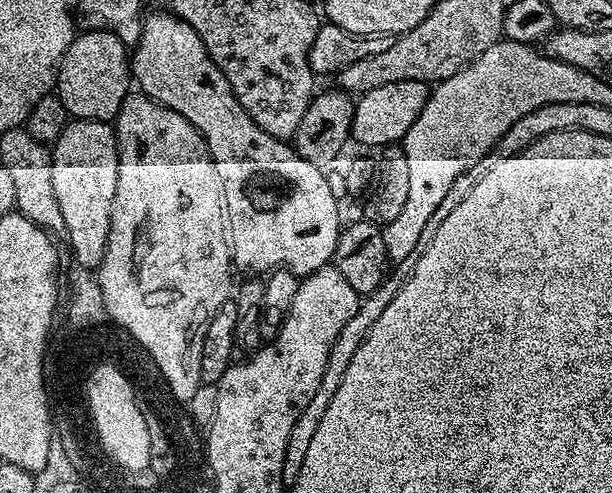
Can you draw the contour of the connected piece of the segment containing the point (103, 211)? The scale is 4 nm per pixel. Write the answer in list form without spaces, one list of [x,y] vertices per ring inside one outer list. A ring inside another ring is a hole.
[[[67,121],[64,132],[52,143],[52,189],[56,191],[56,201],[64,216],[65,237],[70,238],[70,250],[79,267],[91,272],[97,271],[104,260],[108,244],[108,232],[112,224],[112,212],[119,201],[116,196],[118,183],[118,135],[110,122]]]

